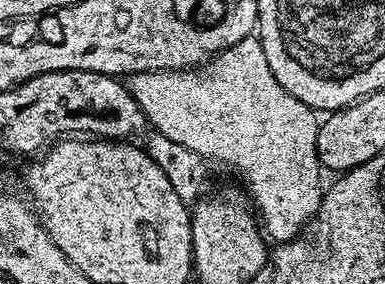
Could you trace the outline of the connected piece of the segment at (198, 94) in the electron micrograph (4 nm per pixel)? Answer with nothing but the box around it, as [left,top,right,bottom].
[124,38,324,244]

